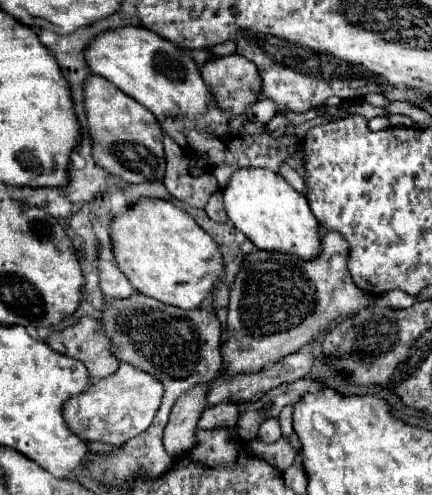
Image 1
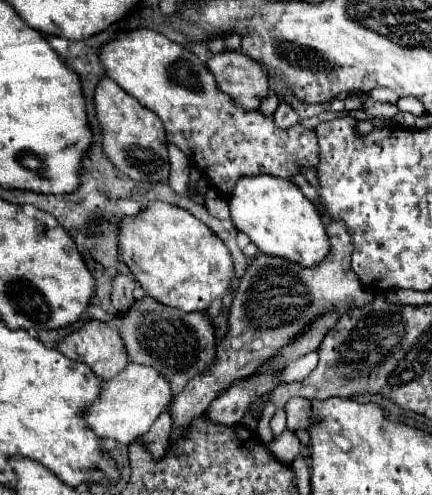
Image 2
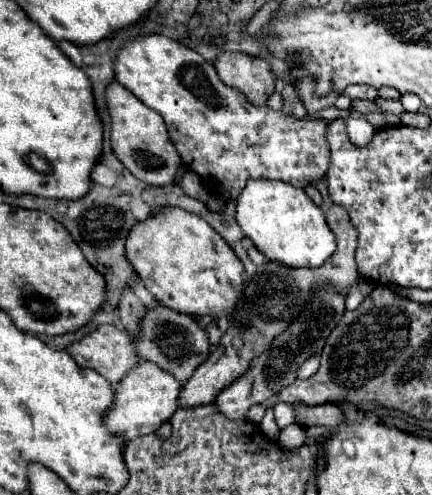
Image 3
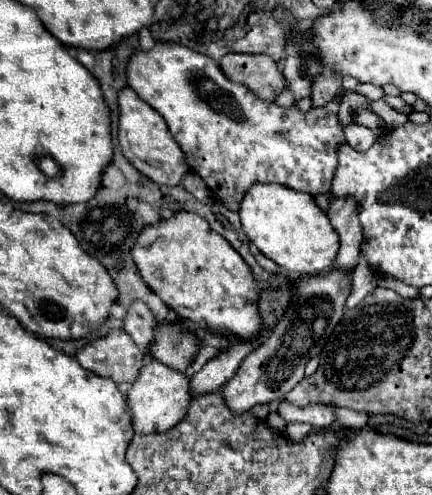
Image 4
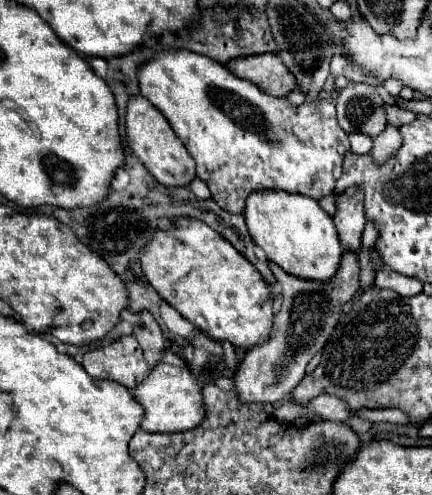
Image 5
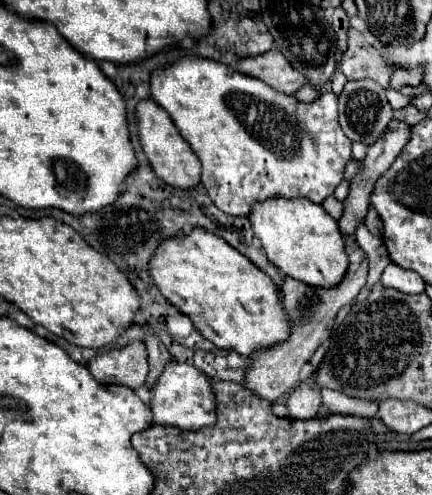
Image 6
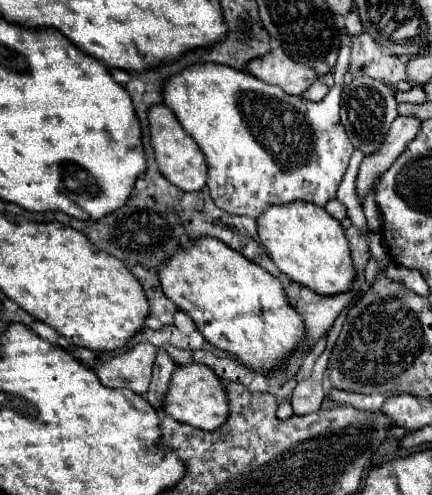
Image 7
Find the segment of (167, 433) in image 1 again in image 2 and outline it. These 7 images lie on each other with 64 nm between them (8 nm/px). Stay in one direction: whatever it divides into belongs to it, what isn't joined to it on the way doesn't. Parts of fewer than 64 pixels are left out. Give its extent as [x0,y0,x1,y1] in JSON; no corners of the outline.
[170,222,374,444]

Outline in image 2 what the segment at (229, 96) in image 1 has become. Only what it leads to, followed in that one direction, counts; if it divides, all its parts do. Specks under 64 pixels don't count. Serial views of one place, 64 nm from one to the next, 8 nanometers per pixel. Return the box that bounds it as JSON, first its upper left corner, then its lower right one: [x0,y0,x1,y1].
[208,52,268,110]

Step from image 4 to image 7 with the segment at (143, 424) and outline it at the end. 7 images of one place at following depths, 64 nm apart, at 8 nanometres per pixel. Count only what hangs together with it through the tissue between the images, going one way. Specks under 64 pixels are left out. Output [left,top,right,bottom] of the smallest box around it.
[158,364,228,430]

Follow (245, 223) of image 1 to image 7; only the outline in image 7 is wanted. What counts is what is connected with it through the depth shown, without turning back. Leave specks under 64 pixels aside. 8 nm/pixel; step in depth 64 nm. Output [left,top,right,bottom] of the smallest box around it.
[256,202,354,294]

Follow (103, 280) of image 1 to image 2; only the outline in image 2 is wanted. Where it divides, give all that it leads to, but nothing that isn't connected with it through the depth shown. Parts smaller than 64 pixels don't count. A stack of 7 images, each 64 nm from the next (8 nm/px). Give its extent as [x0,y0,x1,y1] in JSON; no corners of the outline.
[110,272,134,312]

